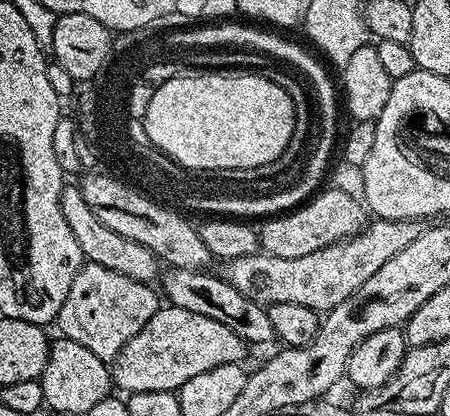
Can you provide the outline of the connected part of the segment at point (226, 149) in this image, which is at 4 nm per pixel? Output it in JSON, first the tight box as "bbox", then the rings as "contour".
{"bbox":[142,72,296,169],"contour":[[[184,72],[180,77],[170,79],[162,84],[156,92],[153,99],[150,100],[149,108],[142,119],[145,126],[145,132],[148,133],[152,144],[165,154],[172,158],[179,166],[186,169],[250,169],[258,168],[260,165],[270,164],[271,161],[281,157],[284,149],[292,142],[292,133],[296,130],[296,106],[292,103],[292,98],[276,82],[271,82],[268,78],[263,78],[260,74],[189,74]]]}

